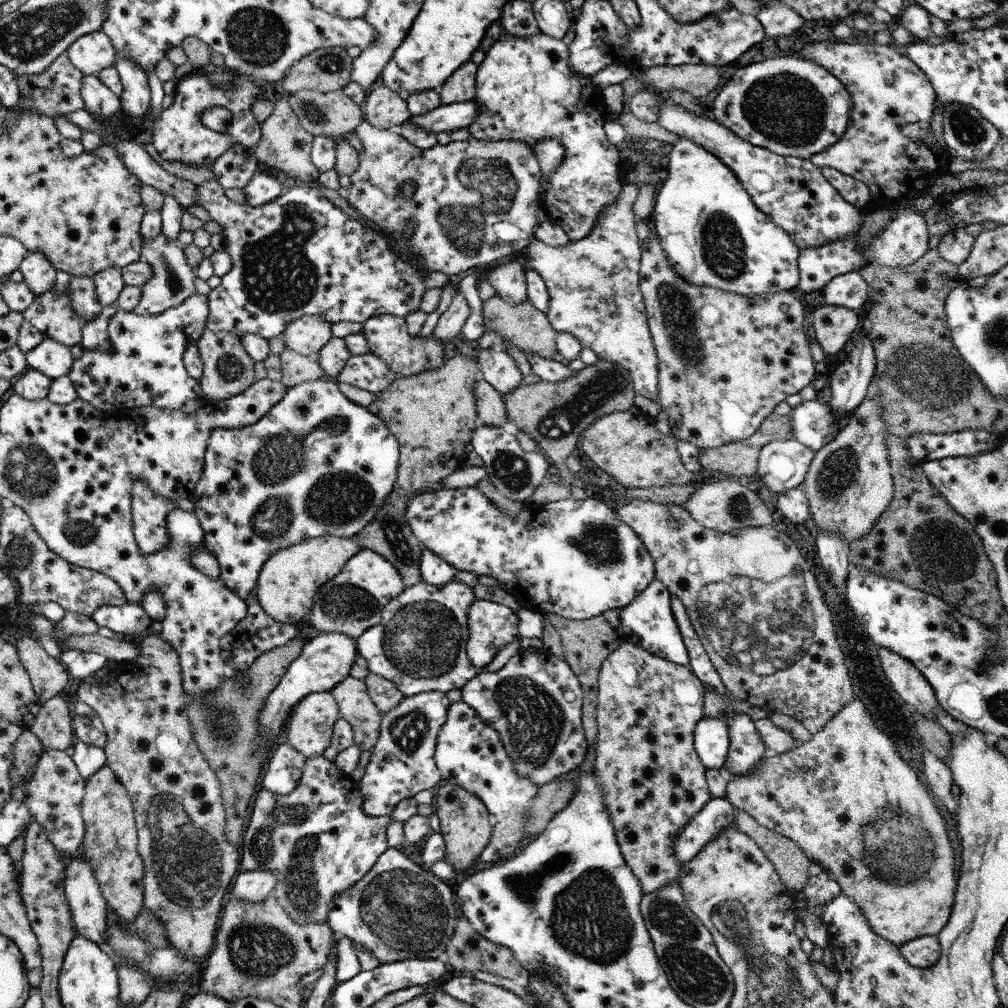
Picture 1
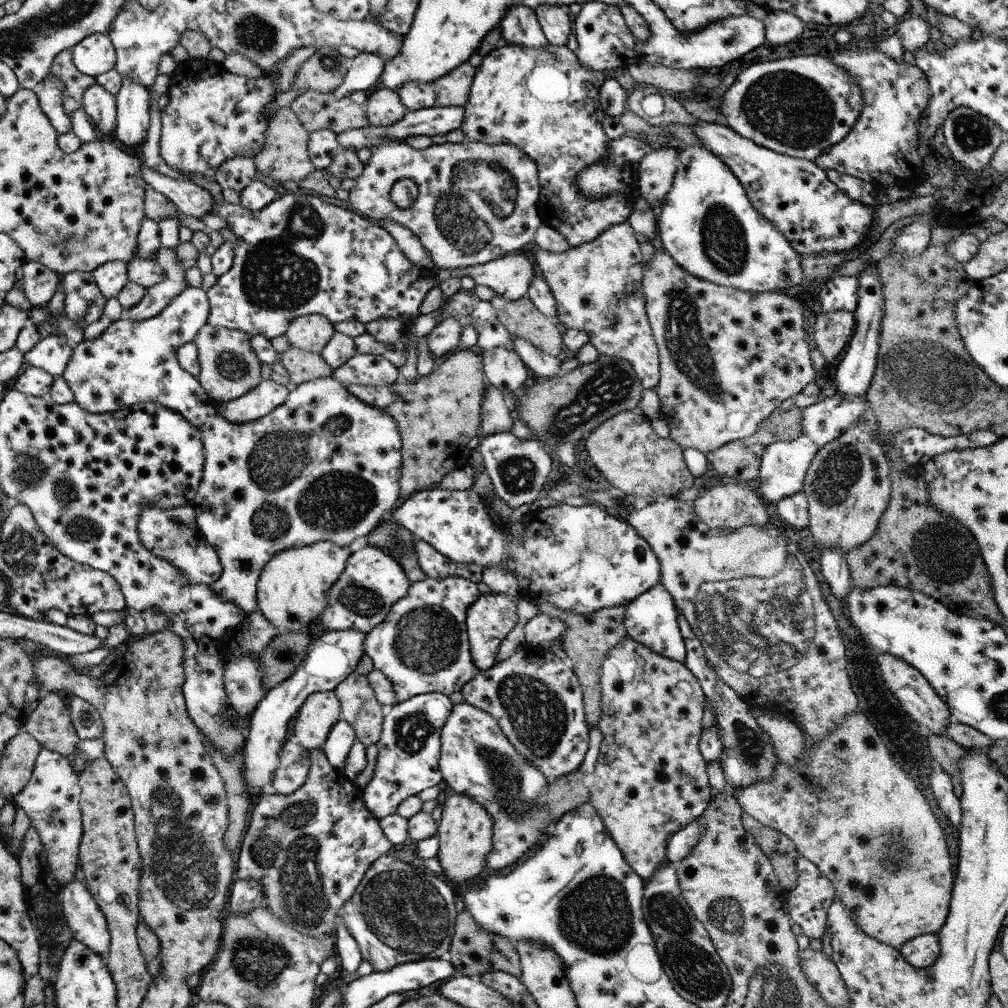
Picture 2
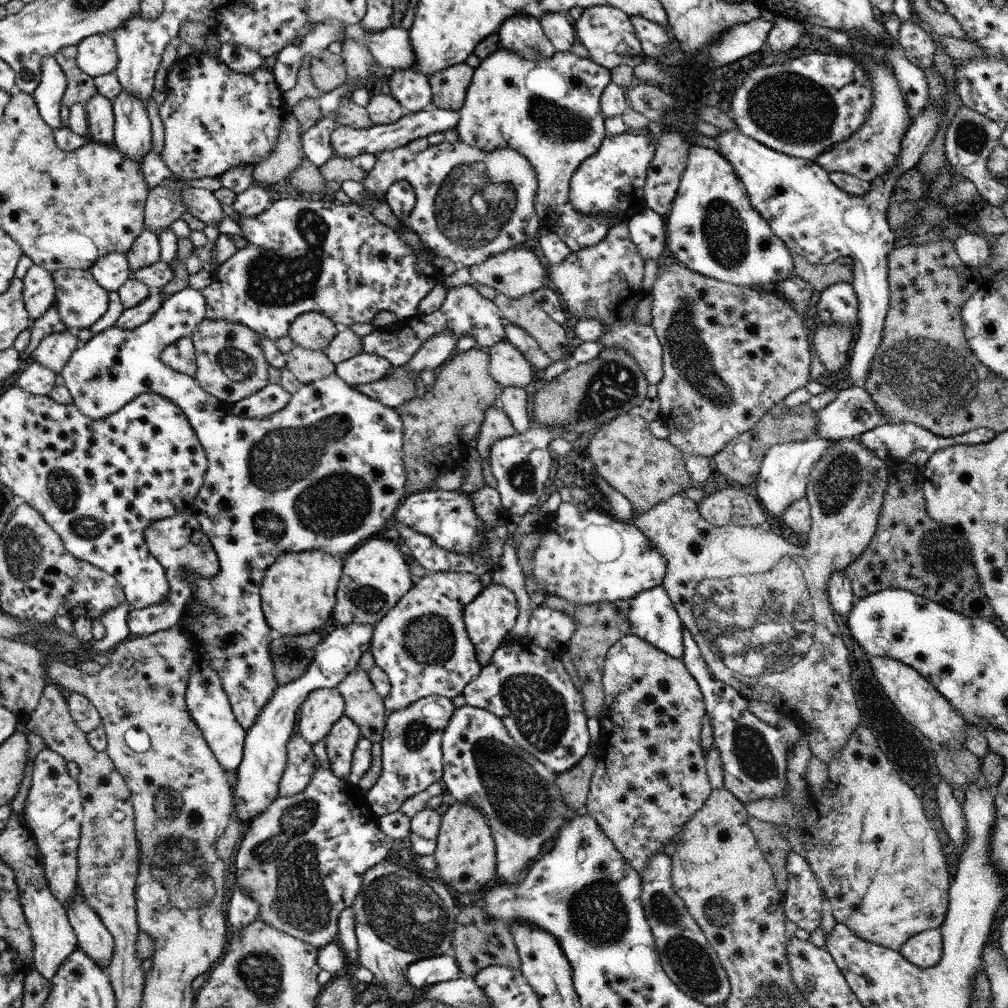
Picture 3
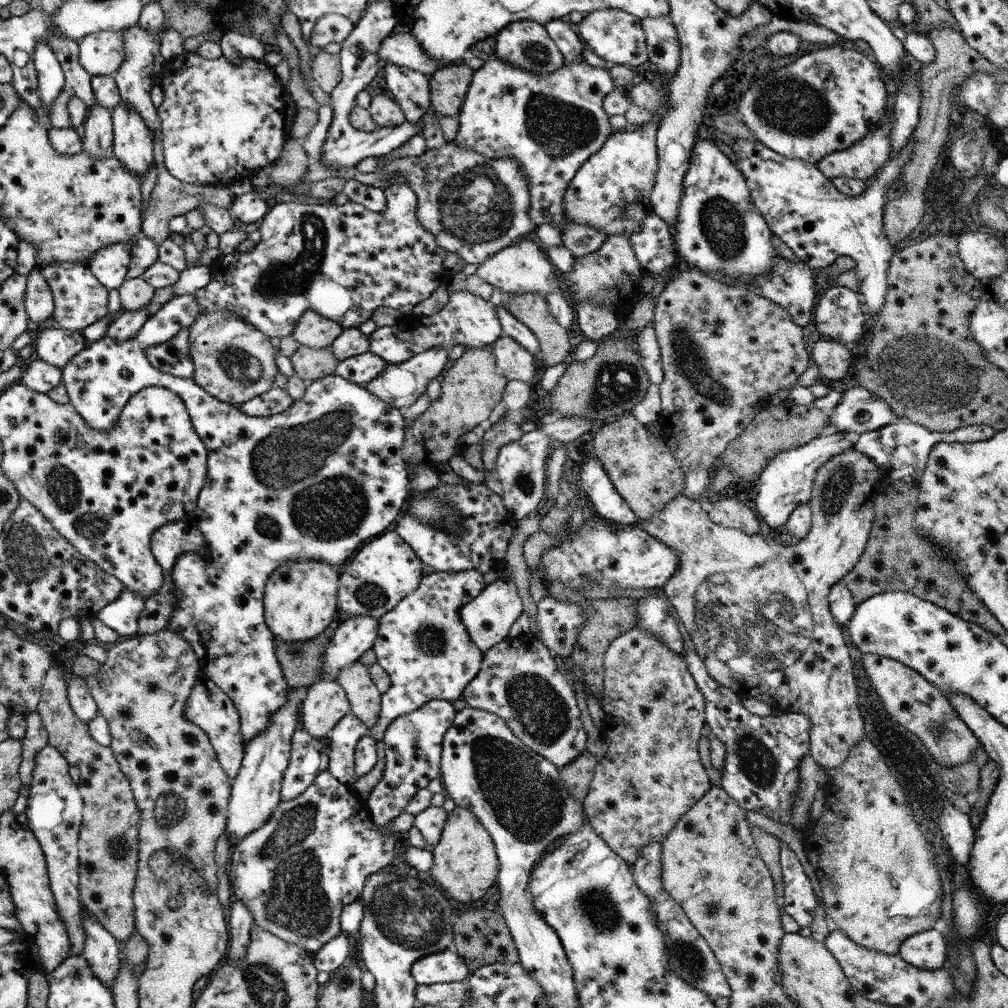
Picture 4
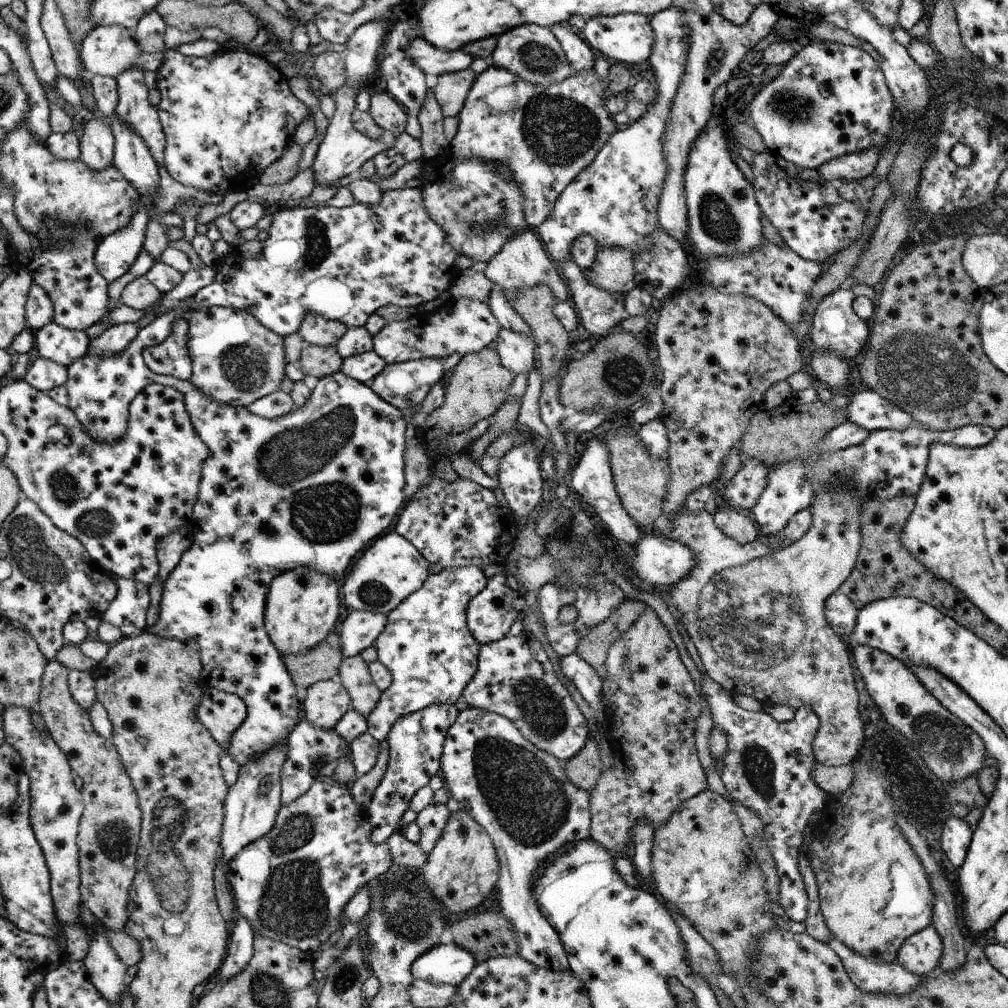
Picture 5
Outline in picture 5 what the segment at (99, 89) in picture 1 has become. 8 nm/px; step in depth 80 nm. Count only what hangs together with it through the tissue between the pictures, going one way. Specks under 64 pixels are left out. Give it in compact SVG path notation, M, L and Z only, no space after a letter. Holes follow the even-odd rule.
M96 113L96 118L90 119L88 123L79 129L80 135L80 160L86 162L92 170L104 170L113 166L114 136L111 130L110 119Z

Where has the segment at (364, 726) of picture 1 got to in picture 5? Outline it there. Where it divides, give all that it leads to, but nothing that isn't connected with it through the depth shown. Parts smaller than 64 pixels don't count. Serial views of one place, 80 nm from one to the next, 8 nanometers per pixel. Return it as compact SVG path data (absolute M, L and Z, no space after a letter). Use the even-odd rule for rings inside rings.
M361 654L343 658L337 679L341 680L343 686L350 692L351 703L356 712L368 720L378 708L382 697L382 692L372 679L370 664L364 662Z

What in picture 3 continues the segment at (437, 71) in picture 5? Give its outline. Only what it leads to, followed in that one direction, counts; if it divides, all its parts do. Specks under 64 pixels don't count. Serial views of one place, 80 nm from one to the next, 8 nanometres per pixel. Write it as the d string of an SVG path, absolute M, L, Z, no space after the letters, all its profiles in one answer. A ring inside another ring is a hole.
M346 24L344 40L360 40L368 46L375 62L387 70L406 69L414 66L410 36L406 30L391 27L380 32L368 32L362 24Z

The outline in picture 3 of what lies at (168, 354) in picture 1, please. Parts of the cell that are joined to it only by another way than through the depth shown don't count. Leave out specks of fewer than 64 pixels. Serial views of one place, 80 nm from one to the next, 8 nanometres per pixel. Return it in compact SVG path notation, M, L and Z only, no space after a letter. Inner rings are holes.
M187 287L180 292L173 294L167 301L163 302L163 306L159 312L154 315L151 321L144 325L134 328L134 330L124 330L123 327L111 327L100 334L93 336L84 346L80 346L75 351L75 355L71 361L67 363L67 367L62 370L60 378L65 380L66 388L70 391L74 404L79 407L82 413L92 420L100 420L107 416L118 412L127 402L134 400L142 393L156 393L171 399L176 403L187 415L191 425L195 429L195 433L199 437L199 441L206 451L207 462L210 467L207 469L206 484L199 490L198 496L195 498L192 514L195 515L199 522L202 532L209 538L210 544L216 551L219 571L213 577L199 577L196 573L189 580L192 589L192 598L196 603L201 603L203 608L203 616L196 617L191 622L192 633L199 638L201 645L205 647L205 653L208 655L209 662L214 670L218 672L223 689L227 691L228 698L231 701L232 710L235 717L239 719L240 726L245 731L250 730L252 725L258 721L259 714L263 712L264 706L274 696L275 690L279 688L281 682L275 677L274 657L271 654L271 642L274 640L275 634L266 622L262 605L260 587L262 579L265 577L266 569L276 562L276 559L286 553L303 553L306 551L323 550L332 556L346 556L351 553L356 546L360 546L364 540L370 539L370 536L378 536L378 532L382 532L382 528L386 528L384 524L394 516L396 508L400 506L404 492L406 492L406 467L402 466L402 418L398 410L392 407L384 406L384 403L364 395L356 387L351 387L343 378L335 373L332 376L320 379L319 381L306 383L296 394L291 396L288 404L278 412L264 418L246 418L235 415L226 405L220 405L220 400L208 391L205 391L200 382L192 375L182 374L178 370L172 370L166 362L163 362L164 350L170 345L175 345L180 338L192 336L196 330L200 328L207 318L207 298L200 290Z

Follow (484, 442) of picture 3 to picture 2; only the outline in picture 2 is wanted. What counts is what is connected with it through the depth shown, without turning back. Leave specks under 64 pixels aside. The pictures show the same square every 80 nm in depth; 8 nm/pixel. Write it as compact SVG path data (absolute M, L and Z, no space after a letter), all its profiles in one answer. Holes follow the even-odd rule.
M497 389L484 392L482 428L479 430L479 438L500 432L509 432L513 420L514 415L509 403Z

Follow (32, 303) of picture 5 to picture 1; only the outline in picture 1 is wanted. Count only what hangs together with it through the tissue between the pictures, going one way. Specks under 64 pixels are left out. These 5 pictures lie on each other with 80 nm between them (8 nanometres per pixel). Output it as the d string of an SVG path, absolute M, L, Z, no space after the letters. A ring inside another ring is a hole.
M34 250L28 252L17 270L24 275L23 282L30 286L34 295L40 296L55 288L57 269L44 252Z

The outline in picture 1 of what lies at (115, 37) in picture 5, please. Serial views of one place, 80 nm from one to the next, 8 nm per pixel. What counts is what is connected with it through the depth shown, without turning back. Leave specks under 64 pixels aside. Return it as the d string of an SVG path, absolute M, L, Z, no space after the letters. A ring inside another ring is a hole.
M103 30L84 34L66 53L69 62L83 75L98 75L102 70L115 66L118 61L115 46Z

